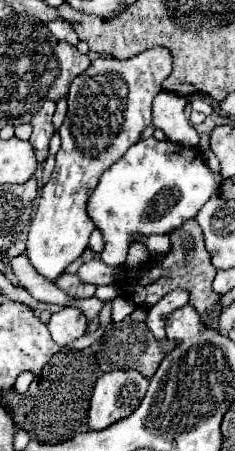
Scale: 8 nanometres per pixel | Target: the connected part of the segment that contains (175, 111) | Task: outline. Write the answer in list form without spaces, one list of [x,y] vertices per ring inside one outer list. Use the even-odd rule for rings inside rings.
[[[162,90],[154,98],[154,118],[152,124],[160,128],[168,140],[182,146],[198,146],[198,132],[188,122],[184,108],[188,100],[180,94]]]

